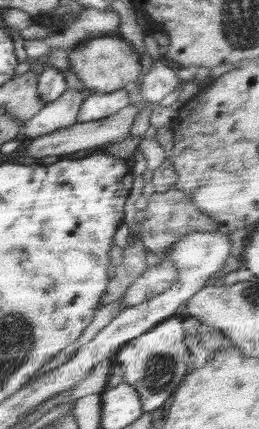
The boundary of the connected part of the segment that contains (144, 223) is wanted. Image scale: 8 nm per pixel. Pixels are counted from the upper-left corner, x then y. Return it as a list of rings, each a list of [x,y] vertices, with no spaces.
[[[171,188],[162,193],[152,193],[147,198],[147,207],[141,210],[141,214],[146,217],[138,225],[141,227],[141,243],[154,253],[167,253],[171,245],[193,231],[217,231],[219,228],[219,223],[200,211],[183,190]]]

